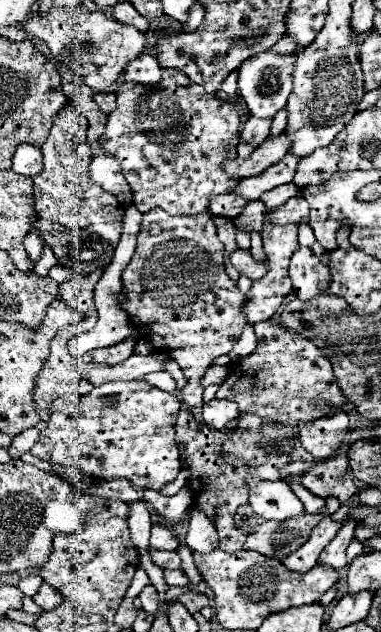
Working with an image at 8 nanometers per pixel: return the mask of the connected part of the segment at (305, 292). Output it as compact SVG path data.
M299 247L291 255L289 277L293 281L295 295L305 301L319 295L329 285L329 271L307 247Z

